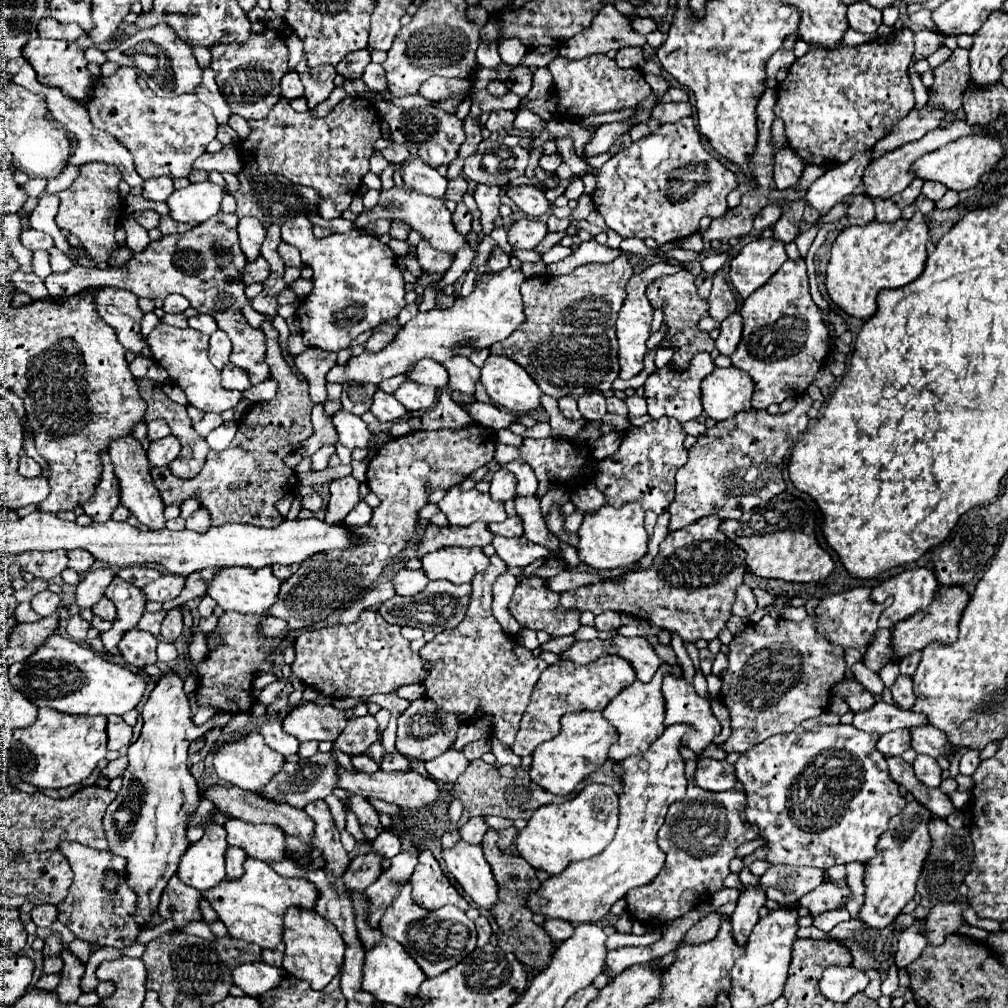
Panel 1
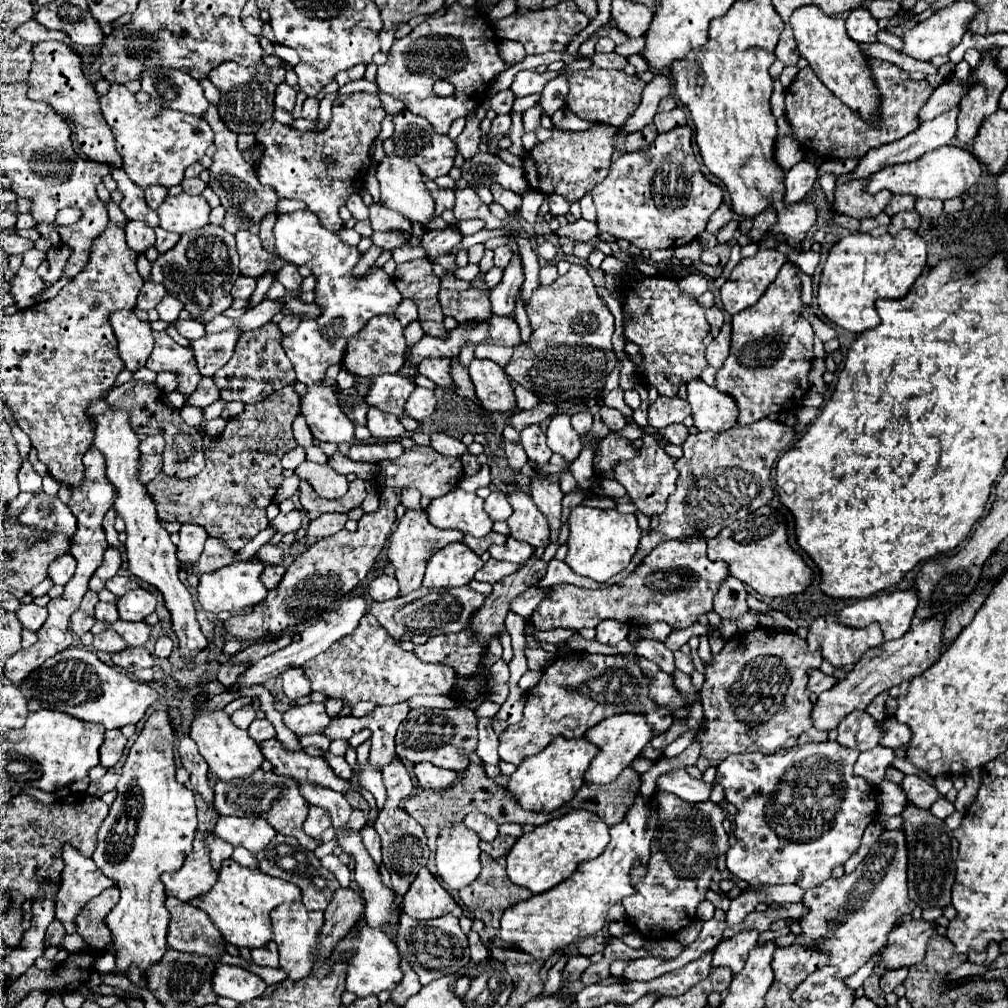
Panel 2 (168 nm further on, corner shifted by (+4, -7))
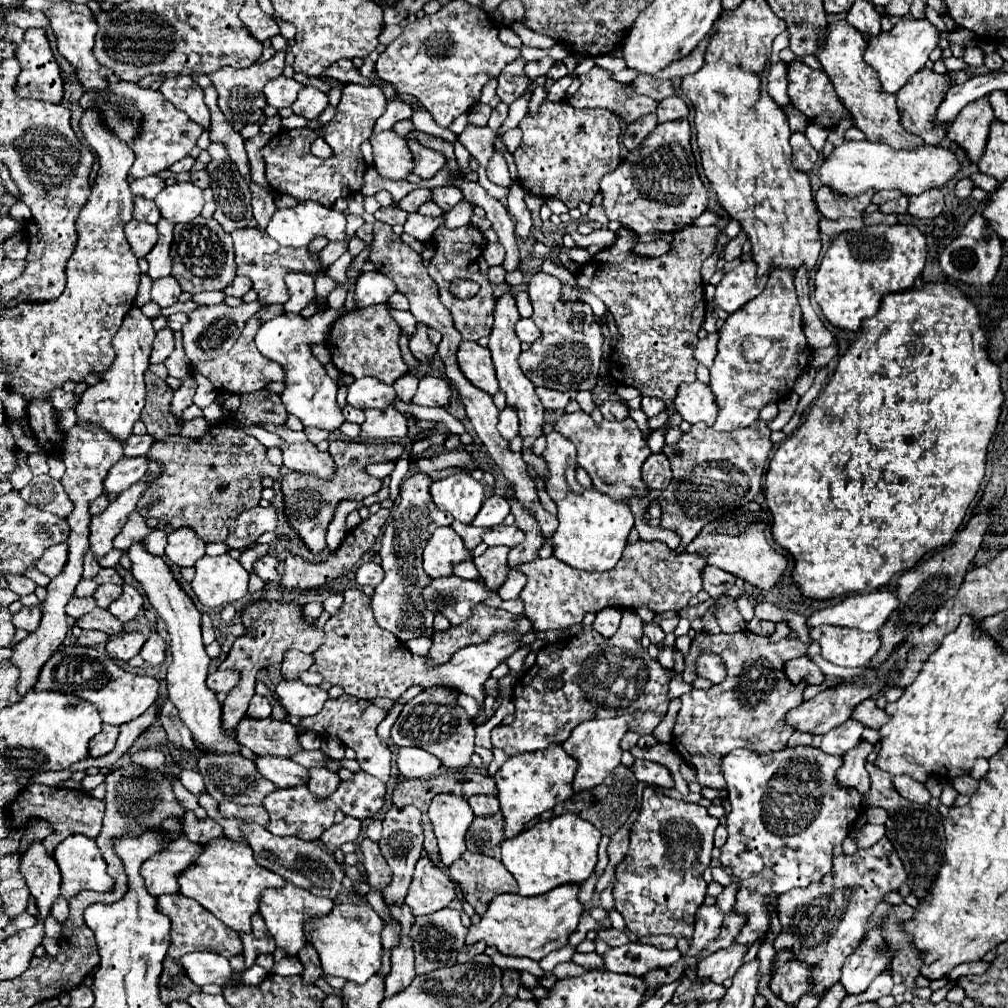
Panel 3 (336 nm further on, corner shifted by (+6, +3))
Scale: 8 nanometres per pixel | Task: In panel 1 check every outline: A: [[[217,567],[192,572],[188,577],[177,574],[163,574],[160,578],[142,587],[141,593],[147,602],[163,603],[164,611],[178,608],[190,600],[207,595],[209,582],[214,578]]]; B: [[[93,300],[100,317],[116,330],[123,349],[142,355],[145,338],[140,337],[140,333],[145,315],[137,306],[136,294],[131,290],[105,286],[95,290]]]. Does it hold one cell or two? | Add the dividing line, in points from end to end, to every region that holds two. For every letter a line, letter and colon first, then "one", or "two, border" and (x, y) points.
A: two, border (187, 577), (179, 594), (163, 603)
B: one

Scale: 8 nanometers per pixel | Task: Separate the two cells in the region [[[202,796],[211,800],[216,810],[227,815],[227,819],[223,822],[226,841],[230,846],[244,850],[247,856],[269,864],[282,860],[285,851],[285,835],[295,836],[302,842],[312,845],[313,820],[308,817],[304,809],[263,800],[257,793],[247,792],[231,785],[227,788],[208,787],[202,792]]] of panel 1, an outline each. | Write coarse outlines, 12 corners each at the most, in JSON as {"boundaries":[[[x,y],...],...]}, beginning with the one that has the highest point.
{"boundaries":[[[208,787],[202,796],[227,817],[273,824],[312,845],[304,809],[263,800],[238,787]],[[227,817],[226,841],[266,863],[282,860],[285,835],[273,824]]]}

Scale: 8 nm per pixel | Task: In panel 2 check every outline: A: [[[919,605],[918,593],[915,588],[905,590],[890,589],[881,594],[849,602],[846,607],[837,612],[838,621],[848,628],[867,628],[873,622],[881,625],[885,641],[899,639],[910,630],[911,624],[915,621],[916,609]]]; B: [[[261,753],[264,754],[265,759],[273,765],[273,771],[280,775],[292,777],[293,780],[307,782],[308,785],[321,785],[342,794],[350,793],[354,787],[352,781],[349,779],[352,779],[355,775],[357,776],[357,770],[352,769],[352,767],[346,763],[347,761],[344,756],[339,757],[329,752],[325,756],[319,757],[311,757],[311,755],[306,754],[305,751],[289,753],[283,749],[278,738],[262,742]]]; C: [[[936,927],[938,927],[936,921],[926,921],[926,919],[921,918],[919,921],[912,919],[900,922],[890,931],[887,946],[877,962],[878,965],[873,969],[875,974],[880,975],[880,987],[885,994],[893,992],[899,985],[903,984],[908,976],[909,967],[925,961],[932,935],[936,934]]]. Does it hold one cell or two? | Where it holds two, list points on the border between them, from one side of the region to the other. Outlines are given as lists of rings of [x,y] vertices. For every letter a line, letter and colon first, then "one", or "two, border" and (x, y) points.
A: one
B: two, border (325, 756), (324, 758), (332, 770), (338, 776), (348, 780)
C: two, border (908, 967), (902, 965), (897, 968), (886, 969), (880, 975)

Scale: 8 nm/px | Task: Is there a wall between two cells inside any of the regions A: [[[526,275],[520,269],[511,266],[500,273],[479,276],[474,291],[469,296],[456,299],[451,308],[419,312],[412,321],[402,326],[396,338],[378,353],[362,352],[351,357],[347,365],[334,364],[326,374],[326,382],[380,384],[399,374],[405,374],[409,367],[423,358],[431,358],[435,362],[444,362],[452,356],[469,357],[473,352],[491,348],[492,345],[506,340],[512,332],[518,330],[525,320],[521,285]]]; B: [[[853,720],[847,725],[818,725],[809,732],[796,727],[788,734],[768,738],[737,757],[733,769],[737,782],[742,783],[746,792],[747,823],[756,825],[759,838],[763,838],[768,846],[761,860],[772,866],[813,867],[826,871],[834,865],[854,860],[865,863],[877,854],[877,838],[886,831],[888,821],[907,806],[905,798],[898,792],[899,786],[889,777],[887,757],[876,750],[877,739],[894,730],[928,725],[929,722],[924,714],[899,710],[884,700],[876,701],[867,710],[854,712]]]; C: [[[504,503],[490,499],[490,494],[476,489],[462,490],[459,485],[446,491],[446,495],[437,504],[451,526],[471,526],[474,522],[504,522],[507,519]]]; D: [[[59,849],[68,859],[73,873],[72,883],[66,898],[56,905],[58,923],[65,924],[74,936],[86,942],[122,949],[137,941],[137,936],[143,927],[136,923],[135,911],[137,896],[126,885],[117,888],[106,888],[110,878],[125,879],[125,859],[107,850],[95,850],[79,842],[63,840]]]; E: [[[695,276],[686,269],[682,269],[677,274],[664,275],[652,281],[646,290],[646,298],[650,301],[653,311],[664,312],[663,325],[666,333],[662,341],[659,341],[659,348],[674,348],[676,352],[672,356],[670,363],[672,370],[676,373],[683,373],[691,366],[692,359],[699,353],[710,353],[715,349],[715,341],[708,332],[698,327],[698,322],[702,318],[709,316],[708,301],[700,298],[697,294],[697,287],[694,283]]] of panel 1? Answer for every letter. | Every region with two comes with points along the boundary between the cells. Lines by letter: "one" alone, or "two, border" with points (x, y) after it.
A: one
B: two, border (850, 725), (865, 732), (870, 732), (877, 737)
C: one
D: one
E: one

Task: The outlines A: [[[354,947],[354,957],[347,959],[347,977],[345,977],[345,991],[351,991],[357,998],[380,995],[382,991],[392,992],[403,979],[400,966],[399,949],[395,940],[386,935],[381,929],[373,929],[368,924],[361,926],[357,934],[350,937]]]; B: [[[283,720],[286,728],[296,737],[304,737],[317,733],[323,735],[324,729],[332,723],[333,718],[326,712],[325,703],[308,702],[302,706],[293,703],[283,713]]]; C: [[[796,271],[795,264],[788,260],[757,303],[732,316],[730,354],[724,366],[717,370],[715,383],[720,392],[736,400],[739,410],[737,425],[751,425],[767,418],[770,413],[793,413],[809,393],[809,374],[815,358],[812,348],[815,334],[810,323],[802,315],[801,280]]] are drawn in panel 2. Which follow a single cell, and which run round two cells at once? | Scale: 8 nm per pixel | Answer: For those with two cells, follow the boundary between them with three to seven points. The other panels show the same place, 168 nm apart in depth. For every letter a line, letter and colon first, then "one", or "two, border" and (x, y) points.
A: one
B: one
C: one

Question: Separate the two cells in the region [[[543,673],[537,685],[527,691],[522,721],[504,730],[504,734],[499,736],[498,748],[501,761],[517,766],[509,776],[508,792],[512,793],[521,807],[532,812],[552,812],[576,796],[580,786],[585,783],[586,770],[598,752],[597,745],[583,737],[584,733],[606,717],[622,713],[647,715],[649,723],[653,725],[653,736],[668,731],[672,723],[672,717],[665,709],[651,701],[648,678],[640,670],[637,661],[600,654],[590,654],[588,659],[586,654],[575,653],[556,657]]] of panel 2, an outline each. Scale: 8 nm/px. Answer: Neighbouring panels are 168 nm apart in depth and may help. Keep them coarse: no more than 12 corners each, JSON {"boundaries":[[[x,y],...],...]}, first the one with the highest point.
{"boundaries":[[[556,657],[527,691],[522,721],[499,736],[518,766],[556,736],[582,737],[606,717],[672,717],[637,661]],[[556,736],[509,776],[532,812],[576,796],[597,745]]]}

